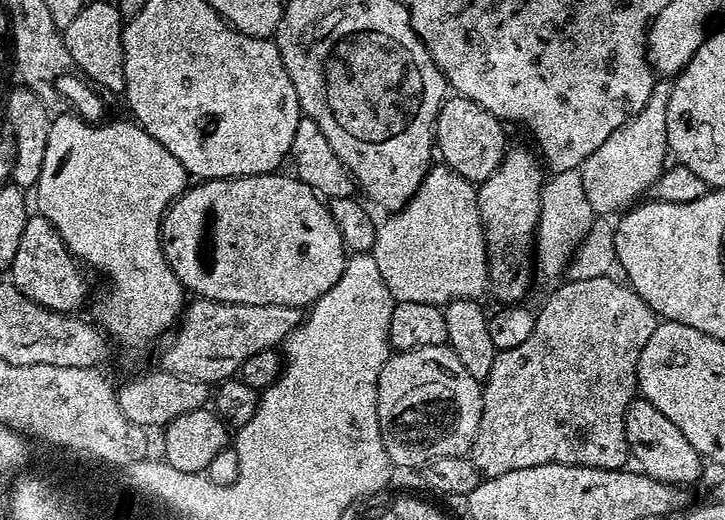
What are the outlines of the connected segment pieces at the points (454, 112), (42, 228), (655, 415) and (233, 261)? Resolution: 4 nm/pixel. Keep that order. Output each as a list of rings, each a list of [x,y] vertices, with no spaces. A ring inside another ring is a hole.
[[[449,95],[440,106],[434,129],[434,148],[439,159],[463,179],[479,182],[490,178],[506,151],[505,125],[494,114],[465,96]]]
[[[29,215],[26,226],[22,230],[22,239],[18,245],[18,254],[10,269],[11,283],[15,284],[26,298],[38,302],[55,312],[75,313],[75,308],[84,304],[84,295],[88,292],[88,284],[84,281],[85,269],[81,267],[72,251],[62,242],[55,226],[45,216]]]
[[[633,398],[624,421],[631,459],[640,463],[637,464],[639,471],[645,476],[658,482],[681,486],[689,486],[694,482],[696,484],[701,479],[702,458],[696,453],[694,446],[686,442],[686,434],[682,434],[682,430],[678,430],[678,426],[674,426],[674,422],[670,422],[670,418],[666,418],[666,414],[658,410],[658,406],[643,398]]]
[[[280,175],[229,176],[227,180],[196,182],[172,202],[160,222],[160,248],[170,270],[189,293],[227,304],[281,304],[303,309],[322,298],[342,277],[346,249],[329,205],[295,175]],[[192,228],[200,236],[208,232],[208,252],[200,253],[199,246],[192,244]]]

